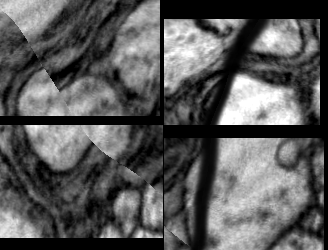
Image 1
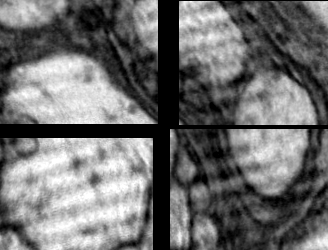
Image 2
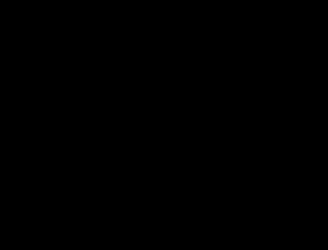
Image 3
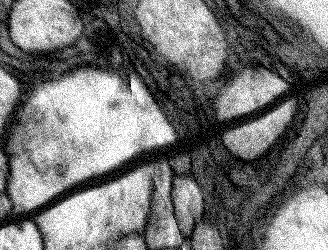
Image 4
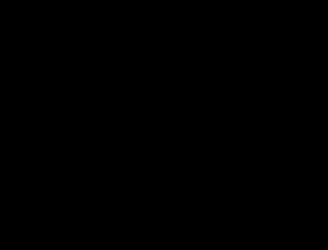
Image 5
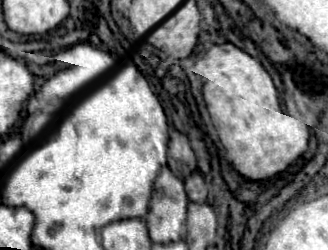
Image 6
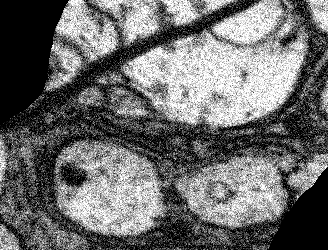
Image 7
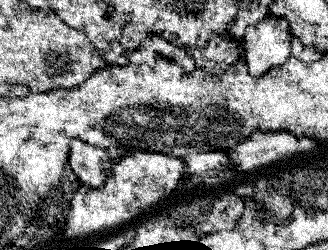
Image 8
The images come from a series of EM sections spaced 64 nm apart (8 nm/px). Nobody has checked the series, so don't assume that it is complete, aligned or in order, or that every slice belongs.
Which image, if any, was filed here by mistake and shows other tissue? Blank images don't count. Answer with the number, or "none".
8

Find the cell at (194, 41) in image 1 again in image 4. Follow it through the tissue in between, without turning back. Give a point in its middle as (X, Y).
(179, 25)

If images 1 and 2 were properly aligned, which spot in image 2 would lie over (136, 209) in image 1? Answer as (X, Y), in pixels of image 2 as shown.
(194, 235)

